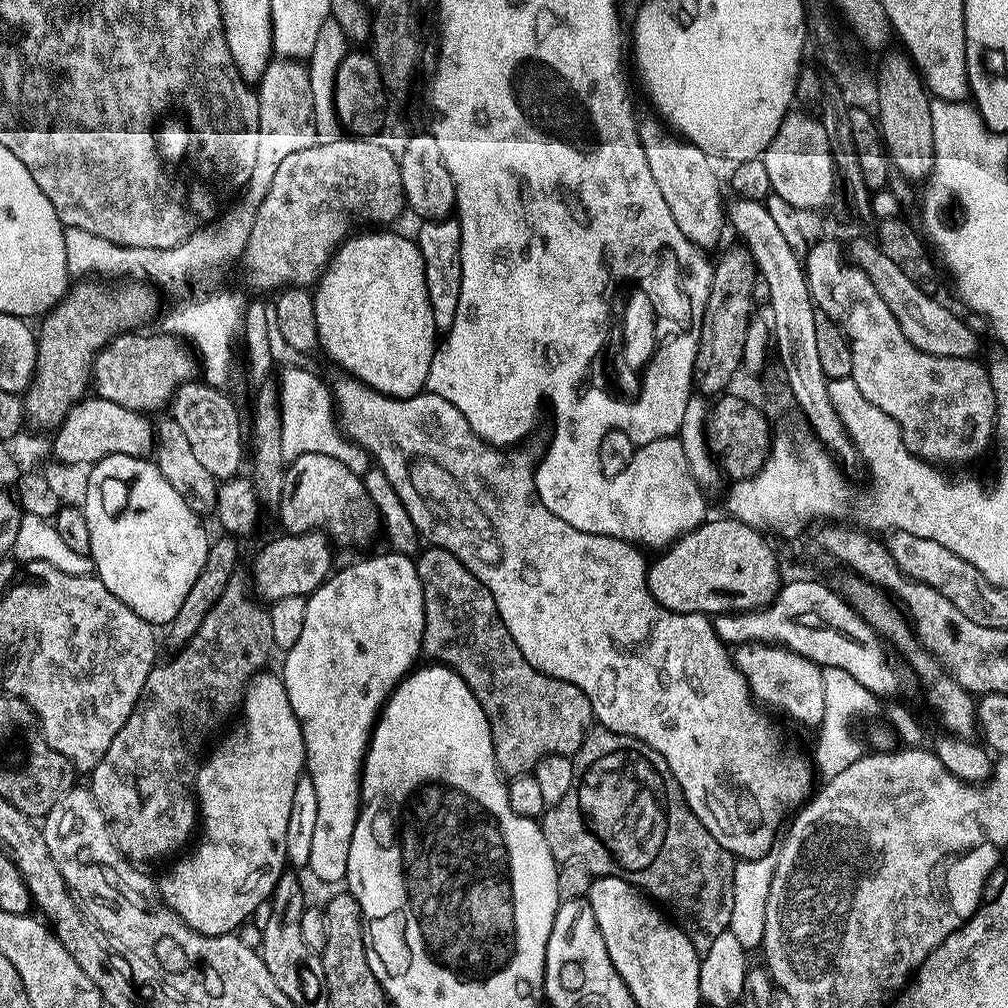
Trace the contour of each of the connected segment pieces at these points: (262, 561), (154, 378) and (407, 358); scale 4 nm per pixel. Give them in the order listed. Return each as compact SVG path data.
M315 531L303 532L301 536L280 534L277 540L270 541L257 554L256 561L252 564L250 584L261 601L271 602L294 596L307 598L328 579L333 571L332 552L334 553L334 548L327 535L316 535L320 534Z
M135 331L116 336L96 356L92 364L91 387L101 400L118 402L123 408L149 410L171 401L177 387L189 383L197 375L198 364L190 355L190 348L181 337L171 334L136 336Z
M364 230L349 235L336 249L330 267L315 285L312 305L319 347L324 347L325 354L338 367L345 368L351 379L362 381L385 398L408 400L425 391L438 347L438 329L430 310L420 248L415 239L407 240L392 231L396 230Z

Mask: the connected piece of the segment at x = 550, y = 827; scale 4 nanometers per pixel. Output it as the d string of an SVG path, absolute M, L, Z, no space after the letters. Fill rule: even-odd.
M597 727L595 730L589 731L582 742L582 746L574 753L574 759L570 764L570 779L572 785L568 788L568 792L564 794L560 802L547 807L544 815L540 818L543 838L546 840L546 844L550 846L551 856L561 863L573 860L582 861L589 869L591 875L595 877L612 876L627 880L641 893L651 897L657 905L667 909L671 919L688 935L691 944L696 948L697 952L702 954L706 950L710 950L710 942L714 942L714 938L718 938L718 934L728 931L730 910L732 909L732 869L734 867L734 857L731 852L727 852L716 841L714 834L710 834L710 830L706 830L706 826L702 826L702 822L698 822L698 818L690 810L687 802L685 802L682 790L678 786L670 766L666 766L666 758L662 758L662 754L658 754L658 750L650 750L650 746L646 746L641 740L635 740L626 734L611 732L608 728Z

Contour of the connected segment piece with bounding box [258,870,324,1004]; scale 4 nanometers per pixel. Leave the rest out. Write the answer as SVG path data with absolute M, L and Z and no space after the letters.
M285 871L276 883L270 897L273 913L264 931L259 933L258 951L264 959L266 970L270 974L272 984L288 1000L296 1004L312 1004L321 999L324 986L324 967L320 964L319 955L310 954L306 942L302 942L302 914L306 907L304 892L300 889L300 880L295 871Z

